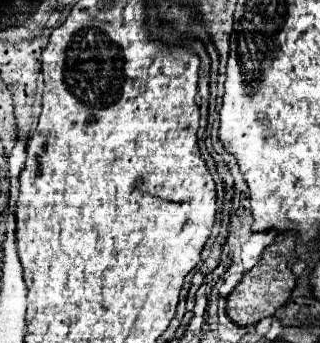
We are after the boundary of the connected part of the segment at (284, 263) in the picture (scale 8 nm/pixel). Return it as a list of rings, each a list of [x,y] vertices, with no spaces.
[[[286,233],[280,241],[268,245],[260,261],[248,273],[244,273],[242,281],[228,295],[228,305],[226,305],[226,313],[236,325],[256,325],[264,317],[274,317],[286,305],[296,285],[296,275],[292,271],[296,263],[294,247],[296,247],[296,237],[292,233]]]

